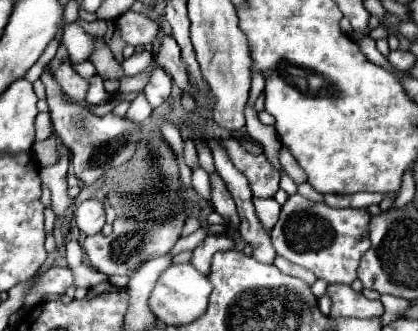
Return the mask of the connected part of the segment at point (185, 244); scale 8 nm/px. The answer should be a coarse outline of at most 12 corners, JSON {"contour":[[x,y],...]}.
{"contour":[[200,228],[181,237],[168,254],[193,250],[206,238],[206,229]]}

